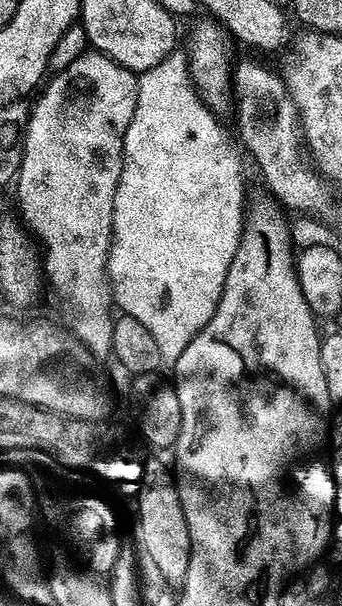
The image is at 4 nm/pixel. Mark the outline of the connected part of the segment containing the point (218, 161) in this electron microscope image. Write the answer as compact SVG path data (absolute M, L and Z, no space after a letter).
M174 49L174 51L173 51L173 52L171 52L171 53L170 53L170 55L168 55L168 56L167 56L167 57L163 57L163 61L159 61L159 65L155 65L155 66L154 66L154 67L152 67L152 68L151 68L151 69L147 69L147 70L146 70L146 71L143 71L143 72L140 72L140 75L139 75L139 78L138 78L138 81L137 81L137 104L136 104L136 105L135 105L135 113L134 113L134 114L133 114L133 116L132 116L132 117L131 117L131 125L130 125L130 126L129 126L129 128L128 128L128 129L127 129L127 133L126 133L126 134L125 134L125 160L124 160L124 161L123 161L123 169L122 169L122 170L121 170L121 176L120 176L120 177L119 177L119 185L118 185L118 186L117 186L117 192L116 192L116 193L115 193L115 209L114 209L114 210L113 210L113 247L112 247L112 249L110 249L110 251L109 251L109 286L110 286L110 287L112 287L112 289L113 289L113 301L114 301L114 304L116 304L116 306L117 306L117 307L118 307L118 308L120 308L120 307L122 307L122 308L121 308L121 309L120 309L120 310L121 310L121 311L122 311L122 312L124 312L124 314L127 314L127 315L130 315L130 316L131 316L131 317L133 317L133 318L134 318L134 319L135 319L135 320L136 320L136 321L139 321L139 324L140 324L140 325L145 325L145 326L146 326L146 327L147 327L147 330L148 330L148 332L149 332L149 334L150 334L150 335L151 335L151 337L153 337L153 338L154 338L154 339L155 339L155 343L156 343L156 345L158 345L158 353L159 353L159 355L160 355L160 358L161 358L161 359L162 359L162 360L165 360L165 361L167 361L167 359L169 359L169 361L176 361L176 360L177 360L177 358L178 358L178 357L179 357L179 356L181 356L181 354L182 354L182 353L183 353L183 349L187 349L187 345L191 345L191 341L192 341L192 340L193 340L193 338L195 338L195 337L196 337L196 336L197 336L197 335L198 335L198 333L199 333L199 332L200 332L200 331L202 331L202 329L204 329L204 328L205 328L205 326L206 326L206 325L207 325L207 321L211 321L211 317L212 317L212 316L213 316L213 315L214 315L214 314L215 314L215 313L216 313L216 312L217 312L217 306L218 306L218 305L219 305L219 301L220 301L220 300L221 300L221 294L222 294L222 293L223 293L223 289L224 289L224 288L225 288L225 282L226 282L226 281L227 281L227 273L228 273L228 272L229 272L229 270L230 270L230 269L231 269L231 261L232 261L232 260L233 260L233 258L234 258L234 257L235 257L235 253L236 253L236 252L237 252L237 250L238 250L238 249L239 249L239 241L240 241L240 240L241 240L241 231L242 231L242 230L244 230L244 228L245 228L245 222L246 222L246 220L247 220L247 202L246 202L246 203L245 203L245 167L244 167L244 165L243 165L243 164L241 164L241 155L240 155L240 153L239 153L239 152L237 152L237 147L238 147L238 144L237 144L237 143L236 143L236 142L235 142L235 139L234 139L234 143L235 143L235 144L233 144L233 139L232 139L232 137L231 137L231 136L229 136L229 131L228 131L228 129L227 129L227 128L225 128L225 127L224 127L224 125L223 125L223 124L221 124L221 123L220 123L220 121L219 121L219 120L217 120L217 119L216 119L216 118L217 118L217 119L220 119L220 118L218 118L218 116L217 116L217 115L216 115L216 114L215 114L215 112L214 112L214 110L213 110L213 108L212 108L212 107L211 107L211 106L210 106L210 105L209 105L209 103L207 103L207 102L206 102L206 101L205 101L205 99L203 99L203 98L202 98L202 96L201 96L201 95L200 95L200 94L199 94L199 91L198 91L198 89L197 89L197 87L195 87L195 86L194 86L194 82L193 82L193 77L192 77L192 74L191 74L191 72L190 72L190 69L189 69L189 57L188 57L188 54L186 54L186 52L185 52L185 51L184 51L184 50L181 50L181 49Z

